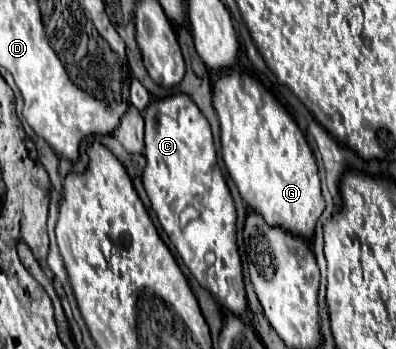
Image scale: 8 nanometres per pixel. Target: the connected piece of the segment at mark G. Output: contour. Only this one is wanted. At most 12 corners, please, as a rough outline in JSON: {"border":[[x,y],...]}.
{"border":[[254,79],[214,83],[222,157],[270,227],[312,239],[314,153]]}

